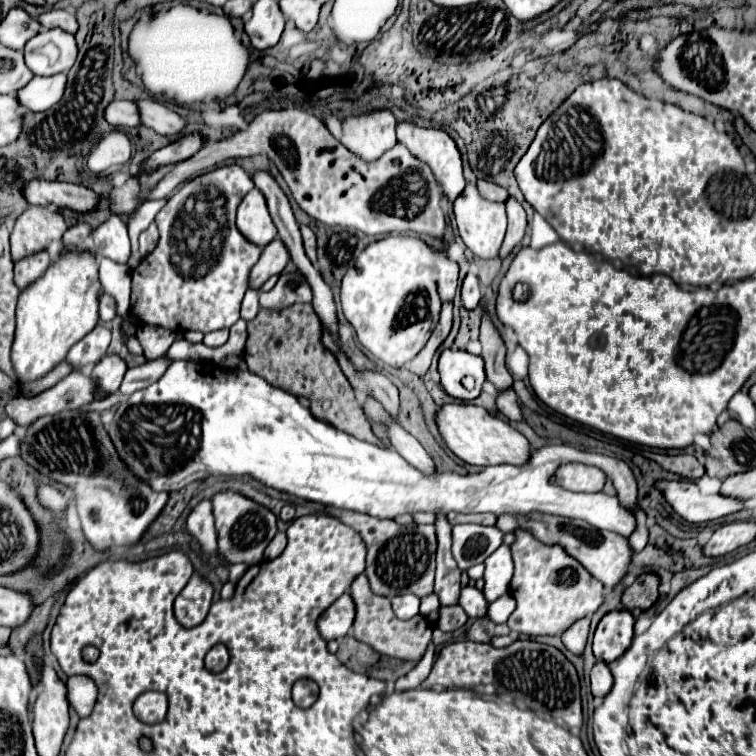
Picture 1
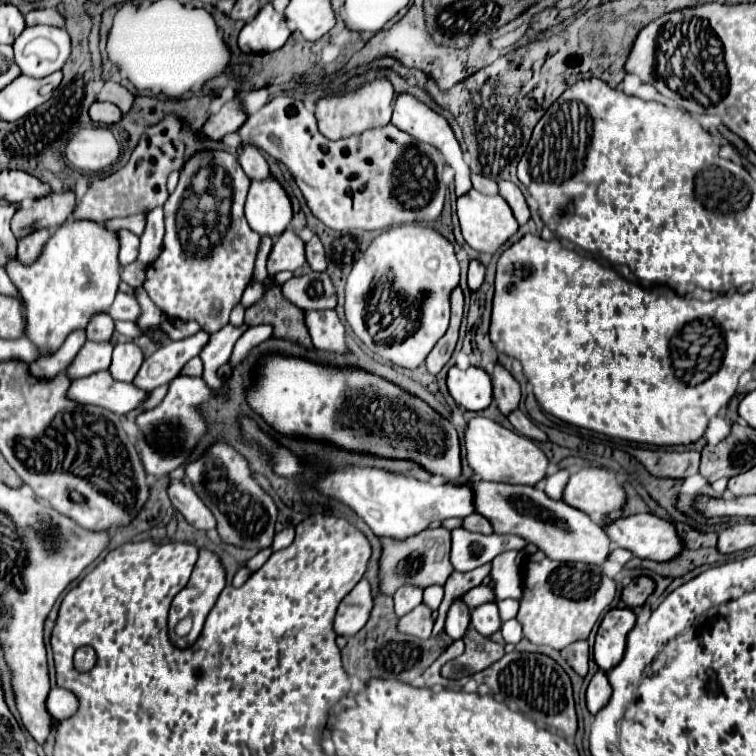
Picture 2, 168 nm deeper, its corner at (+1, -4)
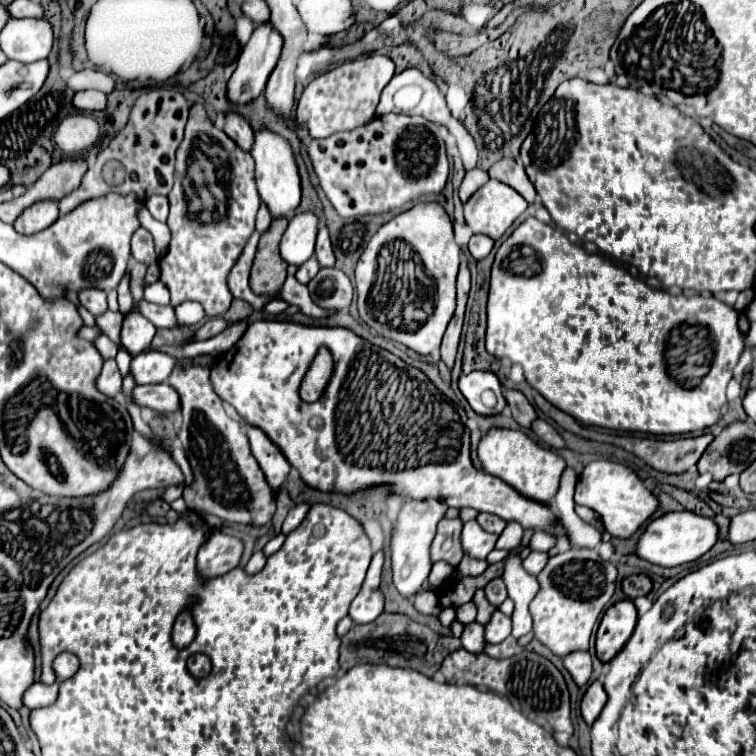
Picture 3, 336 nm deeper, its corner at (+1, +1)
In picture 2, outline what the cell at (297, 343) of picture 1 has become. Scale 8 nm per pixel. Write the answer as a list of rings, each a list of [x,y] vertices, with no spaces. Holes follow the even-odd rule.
[[[269,288],[257,304],[245,310],[245,324],[269,324],[273,326],[275,338],[295,342],[305,350],[313,350],[309,330],[305,324],[305,312],[293,306],[291,302],[285,302],[285,298],[281,298],[279,288]]]

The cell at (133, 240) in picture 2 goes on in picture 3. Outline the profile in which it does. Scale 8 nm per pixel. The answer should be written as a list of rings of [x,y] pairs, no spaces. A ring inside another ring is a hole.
[[[139,227],[131,239],[131,255],[137,259],[137,261],[143,261],[147,265],[151,265],[153,261],[157,261],[157,255],[155,255],[155,249],[153,249],[153,237],[147,229]]]

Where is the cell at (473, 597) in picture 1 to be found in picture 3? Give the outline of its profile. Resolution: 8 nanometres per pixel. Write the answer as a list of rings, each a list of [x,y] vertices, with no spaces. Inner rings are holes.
[[[495,611],[491,621],[485,627],[485,639],[487,643],[501,643],[511,635],[511,619],[505,617],[501,611]]]

